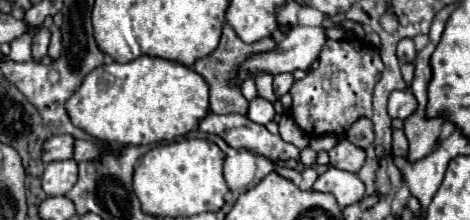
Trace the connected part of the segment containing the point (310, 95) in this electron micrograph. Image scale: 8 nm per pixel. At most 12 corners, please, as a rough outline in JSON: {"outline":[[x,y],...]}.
{"outline":[[358,38],[326,40],[290,88],[306,136],[372,116],[384,64]]}

